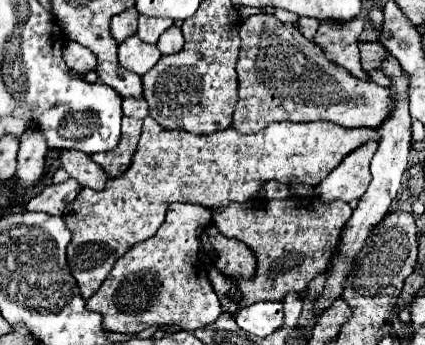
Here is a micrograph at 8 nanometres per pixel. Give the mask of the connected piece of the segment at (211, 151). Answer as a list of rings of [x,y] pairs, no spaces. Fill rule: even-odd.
[[[145,117],[129,171],[117,179],[109,179],[103,191],[81,189],[63,213],[65,225],[73,233],[67,247],[67,261],[81,297],[89,299],[121,255],[135,243],[157,233],[171,203],[195,203],[207,209],[231,201],[243,203],[257,197],[261,183],[271,179],[287,185],[319,185],[345,155],[369,139],[379,141],[375,129],[347,129],[329,121],[273,123],[255,135],[241,135],[227,127],[213,135],[195,137],[181,129],[163,129],[153,117]]]

